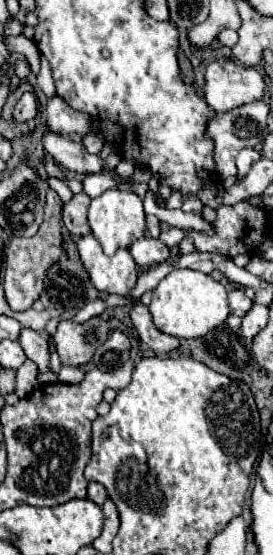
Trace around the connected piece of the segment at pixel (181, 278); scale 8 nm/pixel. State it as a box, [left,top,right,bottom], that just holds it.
[149,269,229,339]

